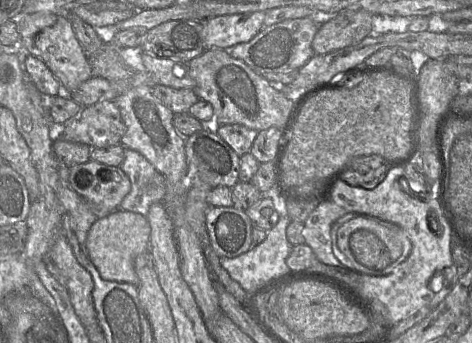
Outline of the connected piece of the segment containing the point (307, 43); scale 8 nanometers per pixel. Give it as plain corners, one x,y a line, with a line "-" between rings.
310,17
285,20
272,26
263,28
247,43
240,43
232,47
231,56
242,60
254,72
262,75
299,70
315,56
312,41
319,30
319,26

